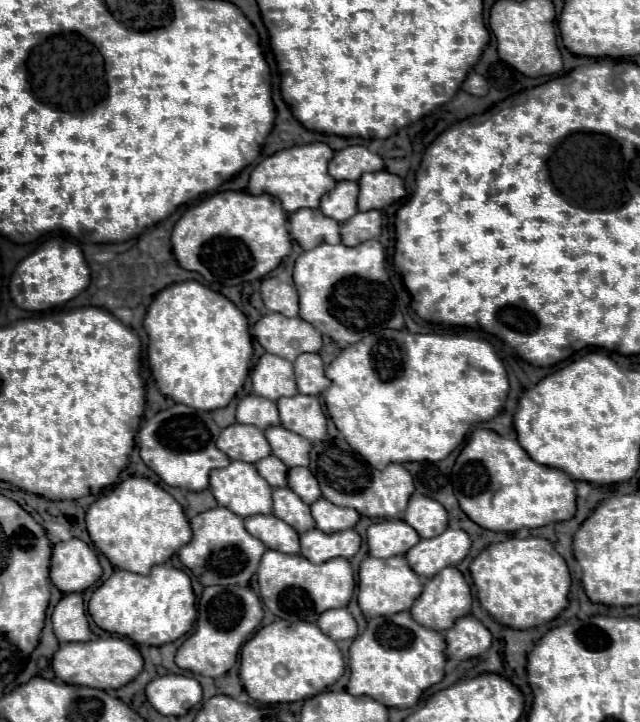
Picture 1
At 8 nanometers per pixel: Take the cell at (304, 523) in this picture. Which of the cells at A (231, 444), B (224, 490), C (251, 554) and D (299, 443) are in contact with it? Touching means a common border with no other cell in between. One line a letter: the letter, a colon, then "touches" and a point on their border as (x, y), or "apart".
A: apart
B: touches (272, 500)
C: apart
D: apart

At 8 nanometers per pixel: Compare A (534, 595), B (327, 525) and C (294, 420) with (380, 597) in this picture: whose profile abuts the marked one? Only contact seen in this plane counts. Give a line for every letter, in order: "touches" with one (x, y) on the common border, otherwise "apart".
A: apart
B: apart
C: apart

